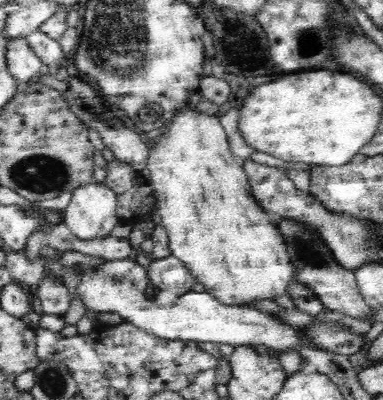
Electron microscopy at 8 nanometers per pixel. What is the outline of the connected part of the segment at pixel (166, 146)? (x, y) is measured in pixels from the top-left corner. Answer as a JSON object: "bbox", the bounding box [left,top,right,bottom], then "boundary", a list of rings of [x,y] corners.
{"bbox":[148,106,293,307],"boundary":[[[177,106],[177,117],[173,119],[173,125],[169,127],[169,131],[165,133],[165,137],[159,141],[159,145],[155,149],[151,149],[148,153],[149,171],[151,171],[150,184],[153,186],[154,193],[157,199],[156,208],[161,216],[161,223],[166,229],[168,235],[168,244],[171,253],[178,257],[187,266],[191,275],[197,283],[201,283],[205,291],[215,297],[217,301],[223,305],[243,305],[251,307],[253,301],[259,299],[271,299],[277,295],[285,295],[287,293],[287,285],[291,285],[291,275],[293,267],[291,259],[287,255],[287,250],[284,247],[283,236],[279,233],[277,224],[267,215],[263,209],[257,205],[257,202],[252,199],[251,184],[248,183],[248,177],[245,173],[242,163],[233,159],[232,151],[229,147],[228,137],[222,122],[217,115],[197,115],[193,109],[189,107]]]}

